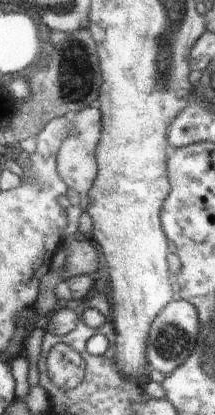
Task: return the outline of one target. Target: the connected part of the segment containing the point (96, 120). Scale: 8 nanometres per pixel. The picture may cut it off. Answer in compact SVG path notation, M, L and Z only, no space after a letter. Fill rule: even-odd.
M99 105L93 107L87 107L77 115L75 121L75 128L78 132L77 135L71 135L62 146L60 155L58 158L58 169L63 180L67 181L70 188L75 189L81 196L81 206L88 212L90 207L90 192L95 186L98 174L100 173L100 164L98 163L98 148L100 142L104 124L103 113Z

